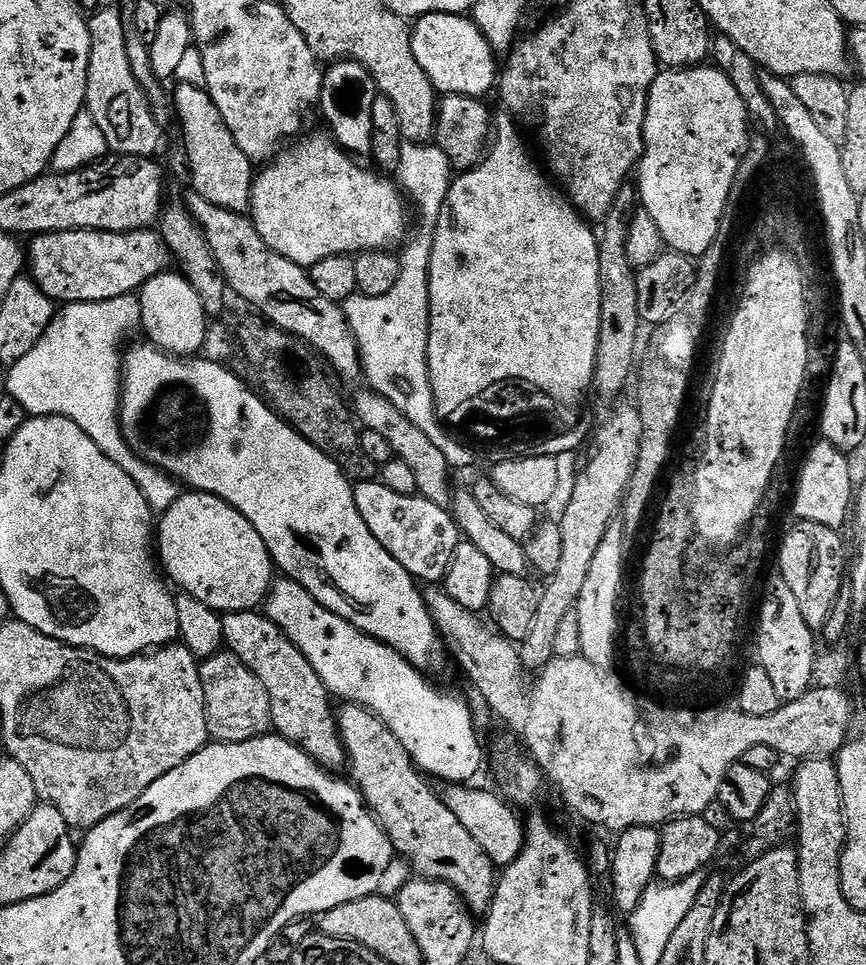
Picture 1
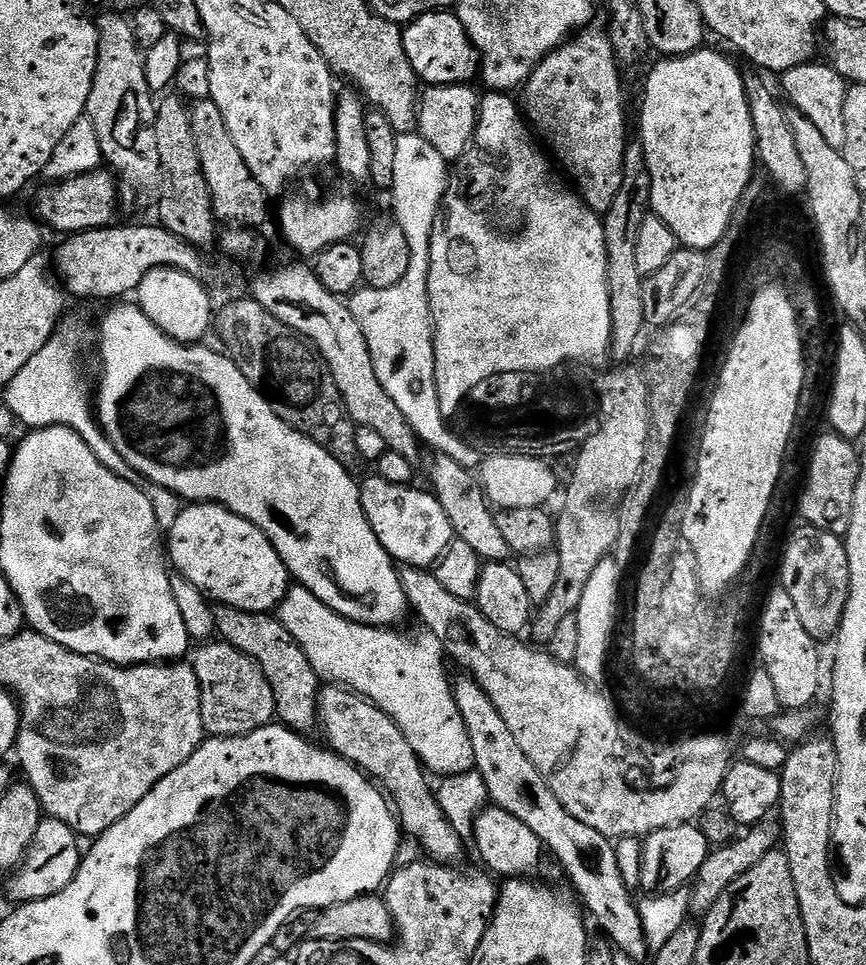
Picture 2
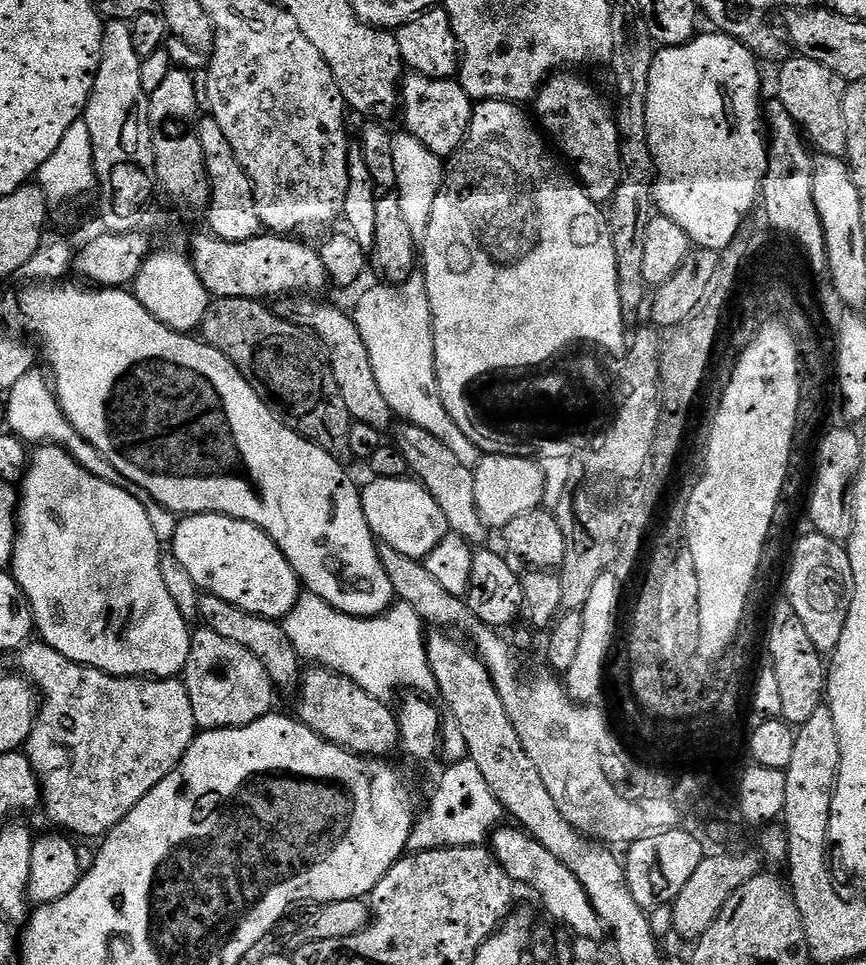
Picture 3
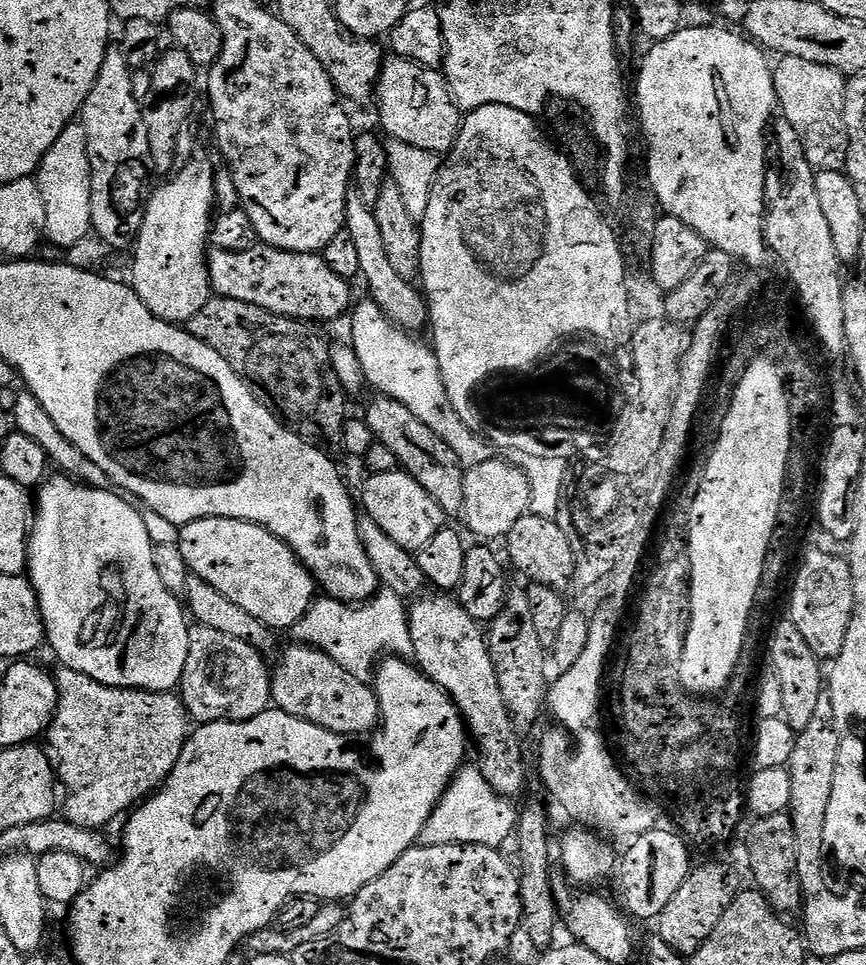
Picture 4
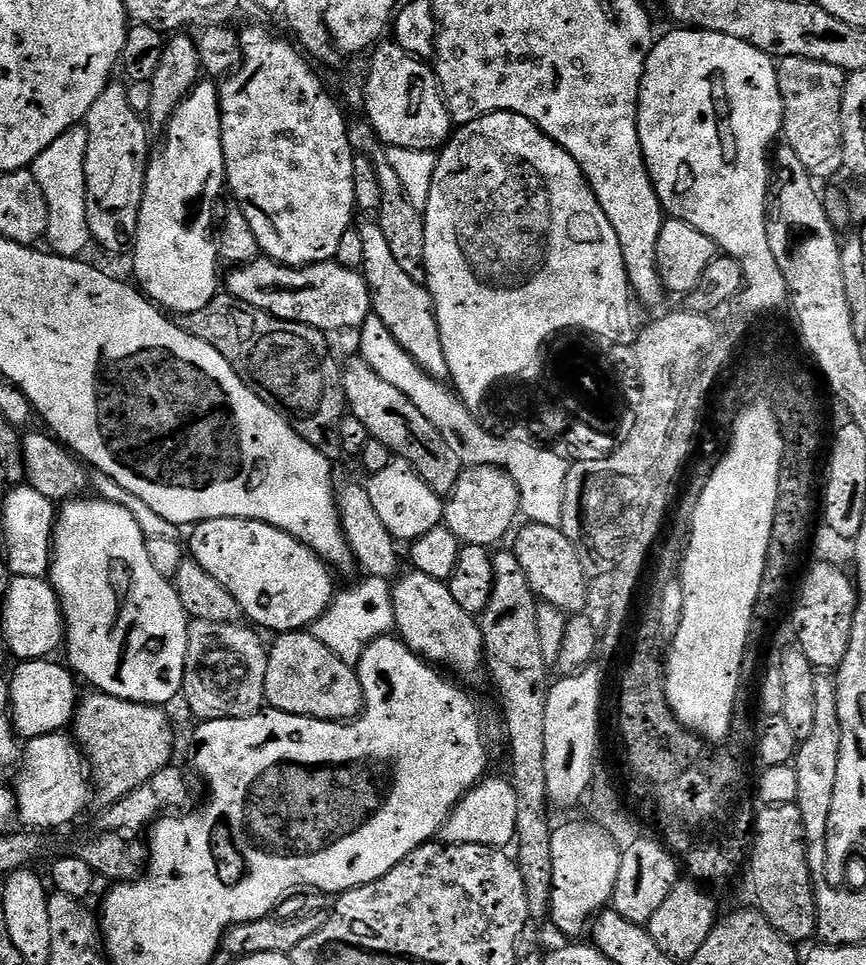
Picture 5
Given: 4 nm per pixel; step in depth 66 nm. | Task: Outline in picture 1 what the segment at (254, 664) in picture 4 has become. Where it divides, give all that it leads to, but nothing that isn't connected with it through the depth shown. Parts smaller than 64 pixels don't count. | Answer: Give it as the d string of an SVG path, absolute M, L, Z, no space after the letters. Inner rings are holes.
M221 650L214 653L200 664L200 677L202 678L202 694L206 698L206 722L208 735L213 741L222 744L237 744L253 740L259 736L269 735L272 728L272 715L270 714L270 694L266 694L266 686L258 682L258 678L233 652Z

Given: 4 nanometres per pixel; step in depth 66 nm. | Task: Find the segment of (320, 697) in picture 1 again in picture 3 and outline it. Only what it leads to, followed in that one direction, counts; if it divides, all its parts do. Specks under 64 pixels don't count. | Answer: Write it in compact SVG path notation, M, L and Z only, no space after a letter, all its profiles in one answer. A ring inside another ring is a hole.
M207 594L200 597L199 619L203 627L214 630L214 634L222 634L222 638L229 642L238 642L238 646L246 646L246 650L250 650L250 654L254 654L254 658L258 658L258 662L266 666L266 674L270 674L277 689L295 689L299 685L302 661L290 638L286 638L283 623L255 616L246 610L238 610L238 606L230 606L230 602L222 602L222 598L214 598Z

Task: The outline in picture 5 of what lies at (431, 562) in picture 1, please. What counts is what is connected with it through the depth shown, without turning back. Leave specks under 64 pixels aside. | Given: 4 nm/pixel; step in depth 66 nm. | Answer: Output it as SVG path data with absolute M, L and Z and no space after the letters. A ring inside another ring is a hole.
M393 458L386 470L367 477L366 487L374 510L378 510L378 518L382 518L386 530L397 542L417 540L444 524L445 501L441 493L426 483L409 460Z

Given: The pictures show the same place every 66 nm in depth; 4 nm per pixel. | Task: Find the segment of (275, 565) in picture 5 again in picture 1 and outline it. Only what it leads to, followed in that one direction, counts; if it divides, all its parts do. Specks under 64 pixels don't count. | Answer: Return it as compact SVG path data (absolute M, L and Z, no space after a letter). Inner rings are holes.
M195 490L185 491L174 506L159 517L158 560L163 575L181 593L192 596L219 614L259 609L268 599L274 583L272 555L266 550L266 542L262 542L262 534L258 534L246 517L222 498Z

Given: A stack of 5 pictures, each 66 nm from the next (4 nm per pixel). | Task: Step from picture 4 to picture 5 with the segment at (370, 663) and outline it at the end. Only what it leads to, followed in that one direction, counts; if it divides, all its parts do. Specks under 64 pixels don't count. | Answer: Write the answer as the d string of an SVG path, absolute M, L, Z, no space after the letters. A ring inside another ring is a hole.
M365 575L361 584L353 586L349 592L341 591L332 604L315 622L310 631L318 642L330 646L342 662L353 666L359 665L365 647L379 636L387 636L395 629L394 602L392 601L392 584L382 578Z

